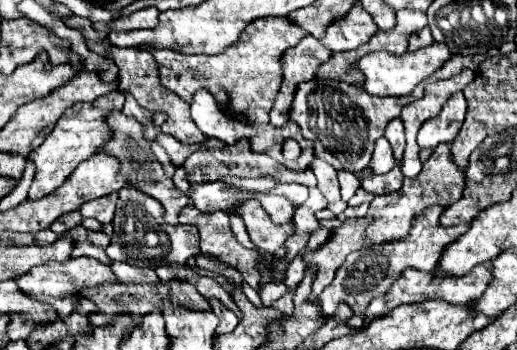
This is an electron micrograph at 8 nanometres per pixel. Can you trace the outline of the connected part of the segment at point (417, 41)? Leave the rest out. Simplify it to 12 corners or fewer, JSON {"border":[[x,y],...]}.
{"border":[[423,28],[409,40],[409,52],[433,44],[431,30]]}

